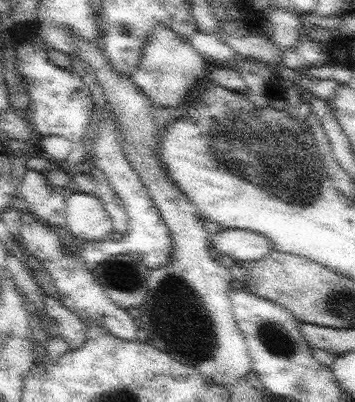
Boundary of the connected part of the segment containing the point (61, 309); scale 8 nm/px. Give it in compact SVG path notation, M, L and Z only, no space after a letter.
M43 291L43 301L47 317L57 322L61 331L60 337L69 344L70 350L80 349L86 341L88 328L86 323L79 318L79 315L72 313L63 305L63 302L47 295L45 291Z

